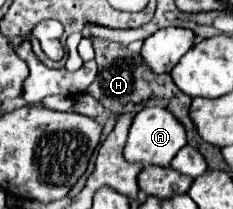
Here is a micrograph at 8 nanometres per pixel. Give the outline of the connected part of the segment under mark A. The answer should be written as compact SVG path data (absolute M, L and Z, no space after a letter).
M146 107L140 113L136 113L132 119L128 149L124 149L124 159L128 163L170 167L170 161L184 145L186 145L186 133L184 133L184 127L174 119L174 115L162 107Z

